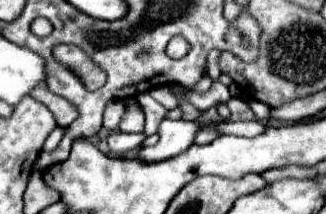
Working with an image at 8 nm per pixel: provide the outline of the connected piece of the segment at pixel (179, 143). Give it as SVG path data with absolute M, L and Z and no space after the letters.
M164 118L158 126L158 136L160 136L158 144L152 148L140 148L138 160L162 162L166 158L182 154L194 144L194 138L198 132L200 132L200 122Z

